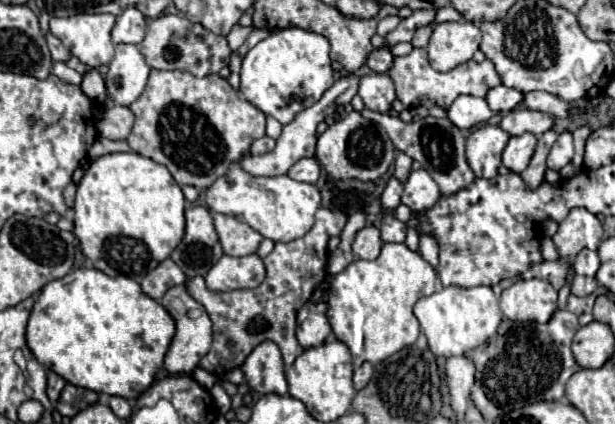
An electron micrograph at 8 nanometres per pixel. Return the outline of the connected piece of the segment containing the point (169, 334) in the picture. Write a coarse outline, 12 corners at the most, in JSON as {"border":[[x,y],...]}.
{"border":[[127,276],[49,282],[27,344],[51,372],[137,398],[173,316]]}

